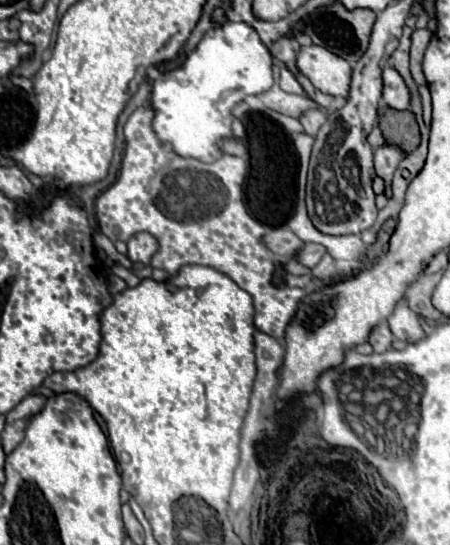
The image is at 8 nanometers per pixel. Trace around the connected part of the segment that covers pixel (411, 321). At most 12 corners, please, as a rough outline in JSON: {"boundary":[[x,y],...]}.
{"boundary":[[404,301],[388,317],[392,335],[404,343],[426,337],[420,317]]}

